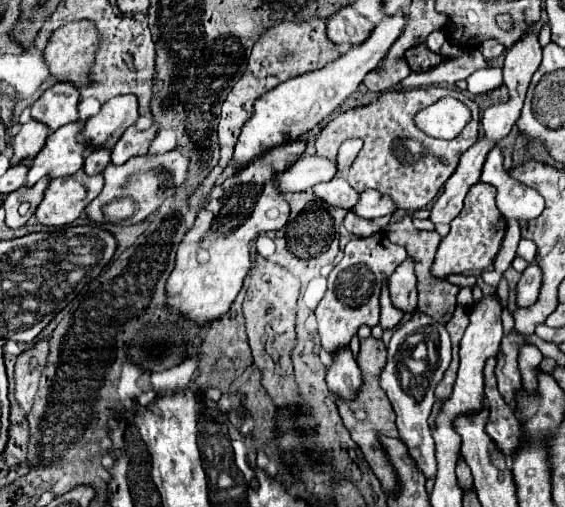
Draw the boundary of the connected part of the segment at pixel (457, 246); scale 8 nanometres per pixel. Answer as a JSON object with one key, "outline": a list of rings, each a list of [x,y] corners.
{"outline":[[[483,182],[473,184],[467,192],[463,210],[451,222],[451,232],[441,240],[441,244],[437,248],[433,274],[437,278],[445,278],[447,274],[483,270],[489,264],[493,264],[493,258],[495,258],[495,254],[501,246],[501,240],[503,240],[503,234],[505,234],[505,224],[501,226],[501,220],[503,220],[503,216],[495,204],[495,188],[491,188],[489,184],[483,184]]]}

